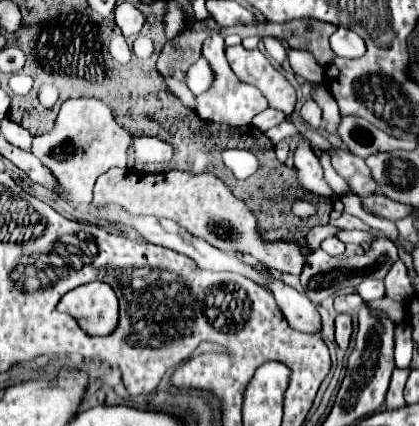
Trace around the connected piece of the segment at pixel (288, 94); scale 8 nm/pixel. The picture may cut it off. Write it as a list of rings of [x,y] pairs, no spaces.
[[[242,45],[226,47],[226,57],[236,73],[236,77],[244,83],[252,83],[258,87],[268,99],[270,107],[284,111],[290,115],[296,105],[294,87],[270,65],[270,61],[258,49],[246,49]]]

